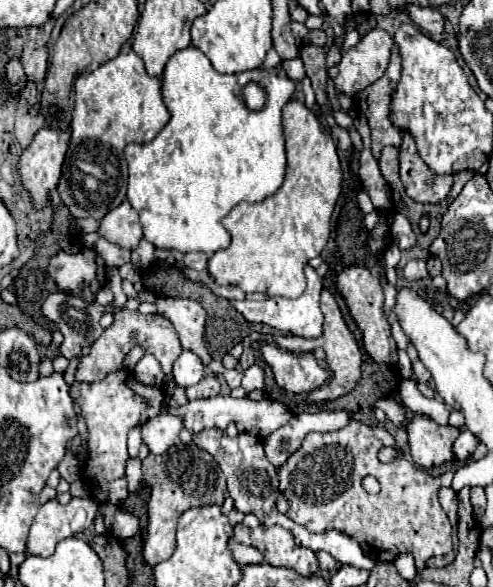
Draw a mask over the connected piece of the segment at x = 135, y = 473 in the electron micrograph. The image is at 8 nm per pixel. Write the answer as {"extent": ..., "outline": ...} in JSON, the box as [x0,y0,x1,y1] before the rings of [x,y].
{"extent":[126,457,142,491],"outline":[[[130,457],[126,463],[126,481],[128,481],[128,491],[136,491],[142,485],[142,469],[140,469],[140,459]]]}

